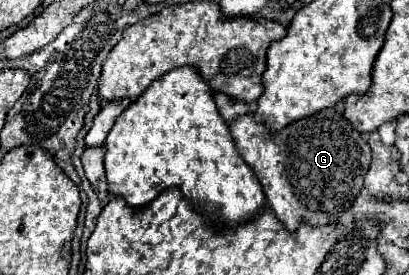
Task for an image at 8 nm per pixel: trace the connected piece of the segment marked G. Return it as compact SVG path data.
M327 108L293 122L275 136L255 122L253 114L237 118L229 128L237 152L259 178L269 208L289 232L295 232L301 222L311 226L335 224L363 188L371 148L345 120L341 108Z

